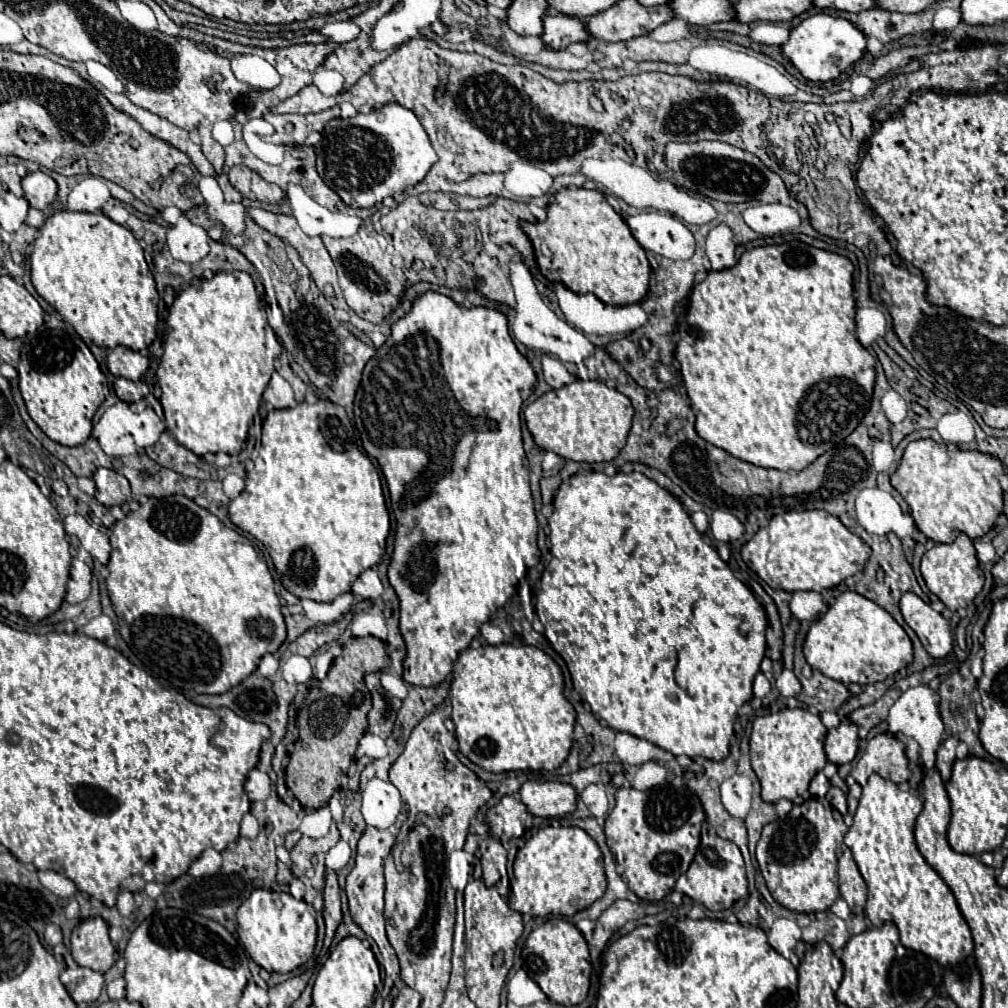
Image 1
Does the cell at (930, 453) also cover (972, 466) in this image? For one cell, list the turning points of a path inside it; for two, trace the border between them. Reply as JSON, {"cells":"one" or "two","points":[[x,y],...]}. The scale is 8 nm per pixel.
{"cells":"one","points":[[937,457],[939,471]]}

